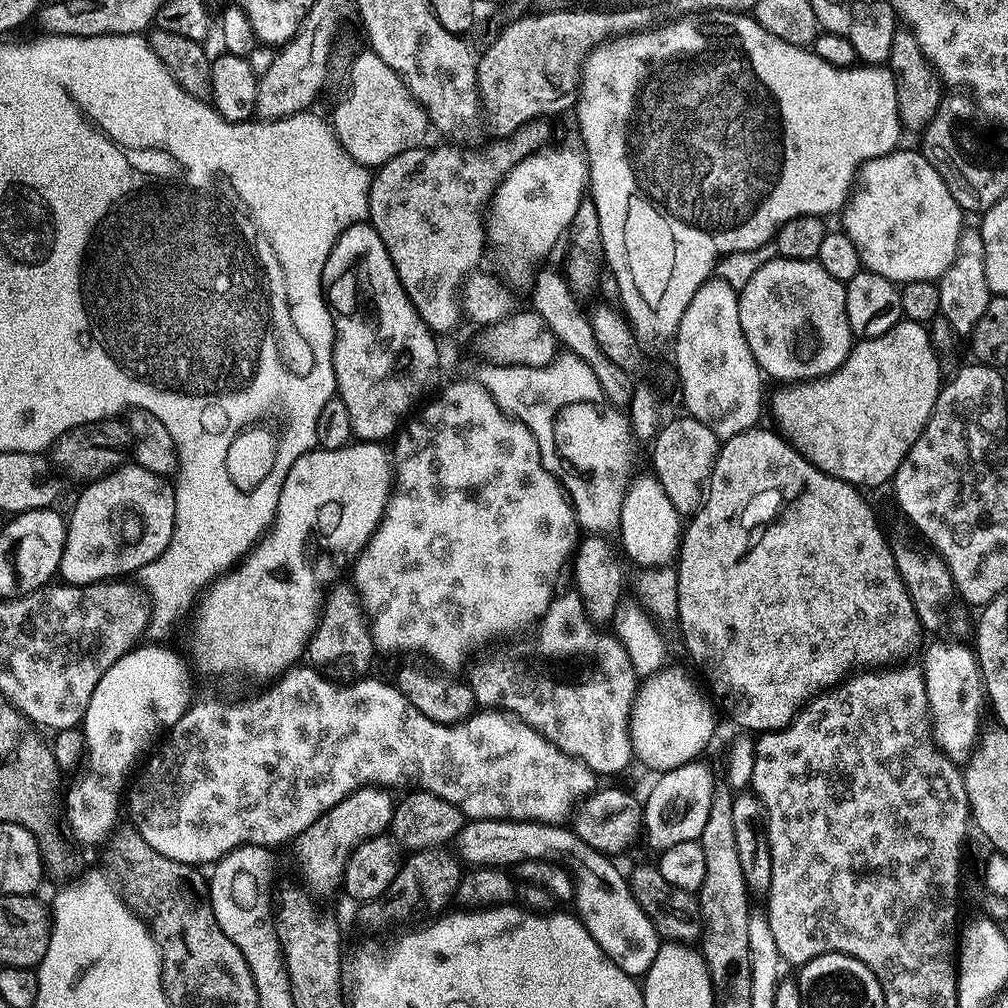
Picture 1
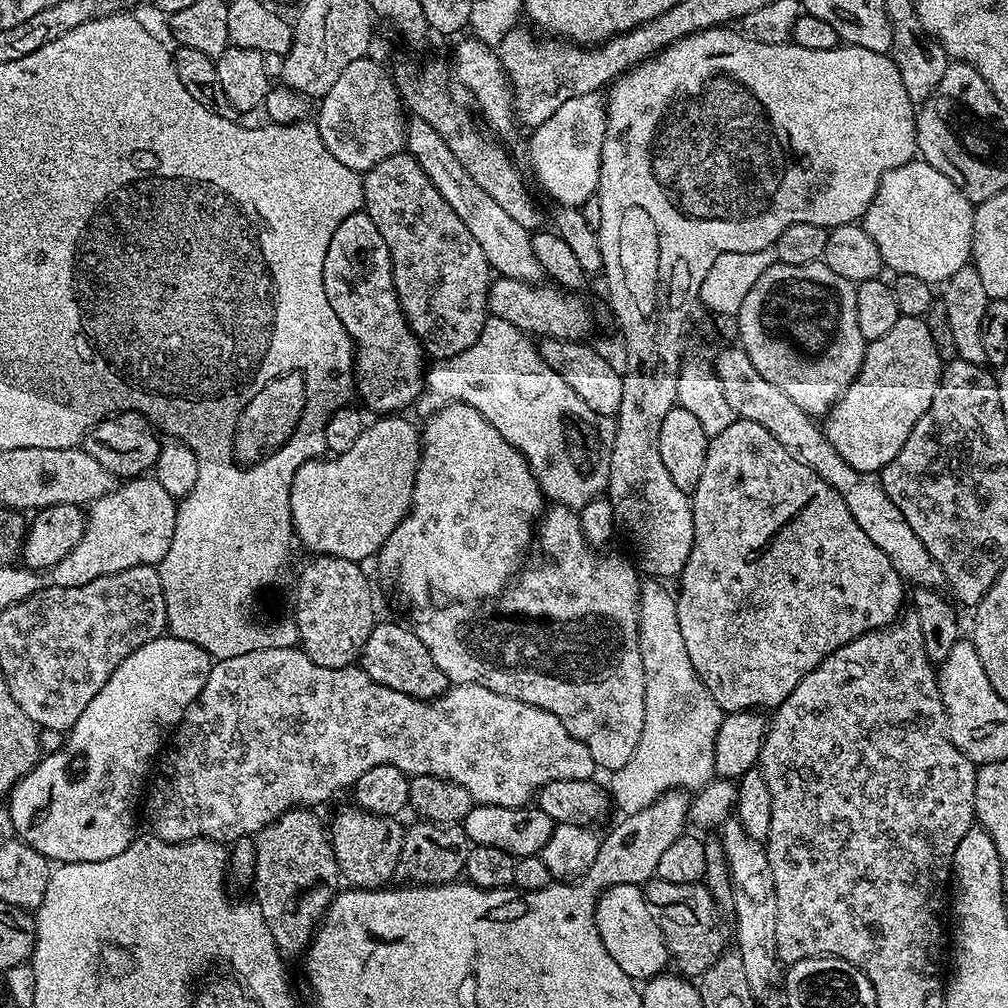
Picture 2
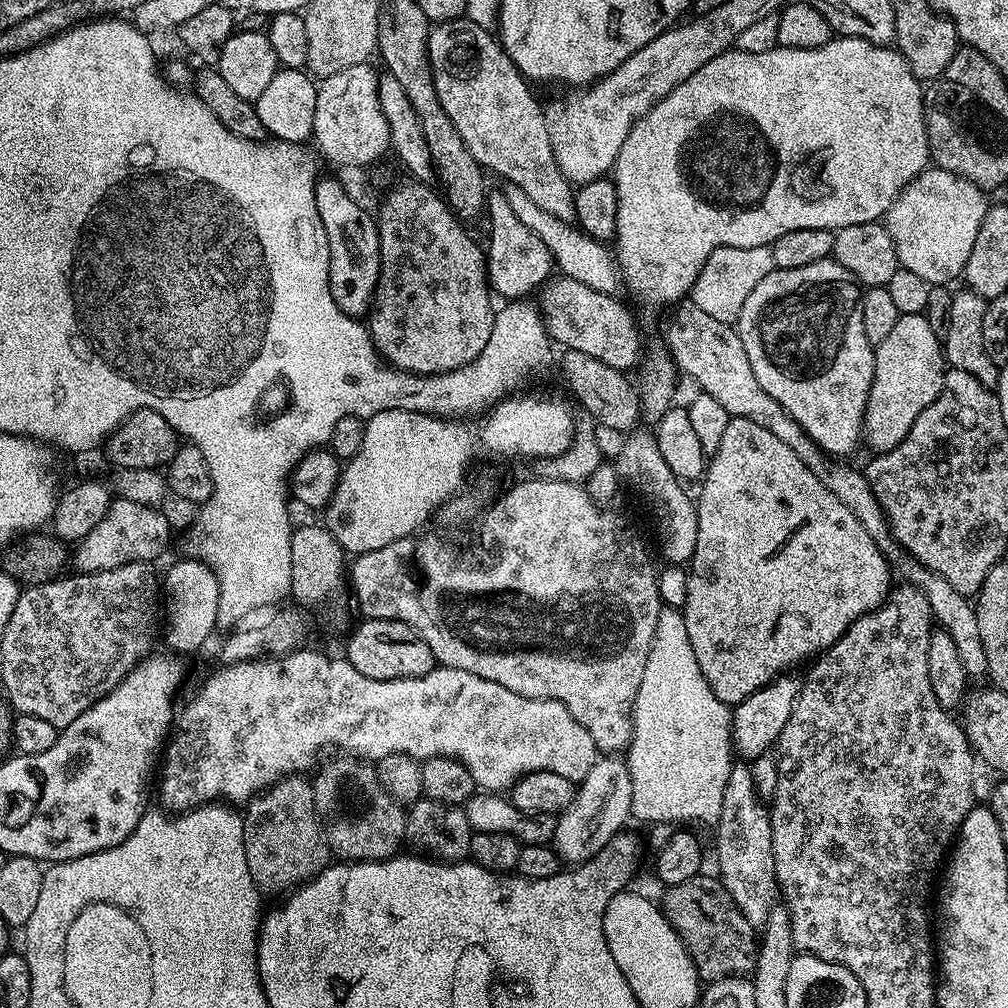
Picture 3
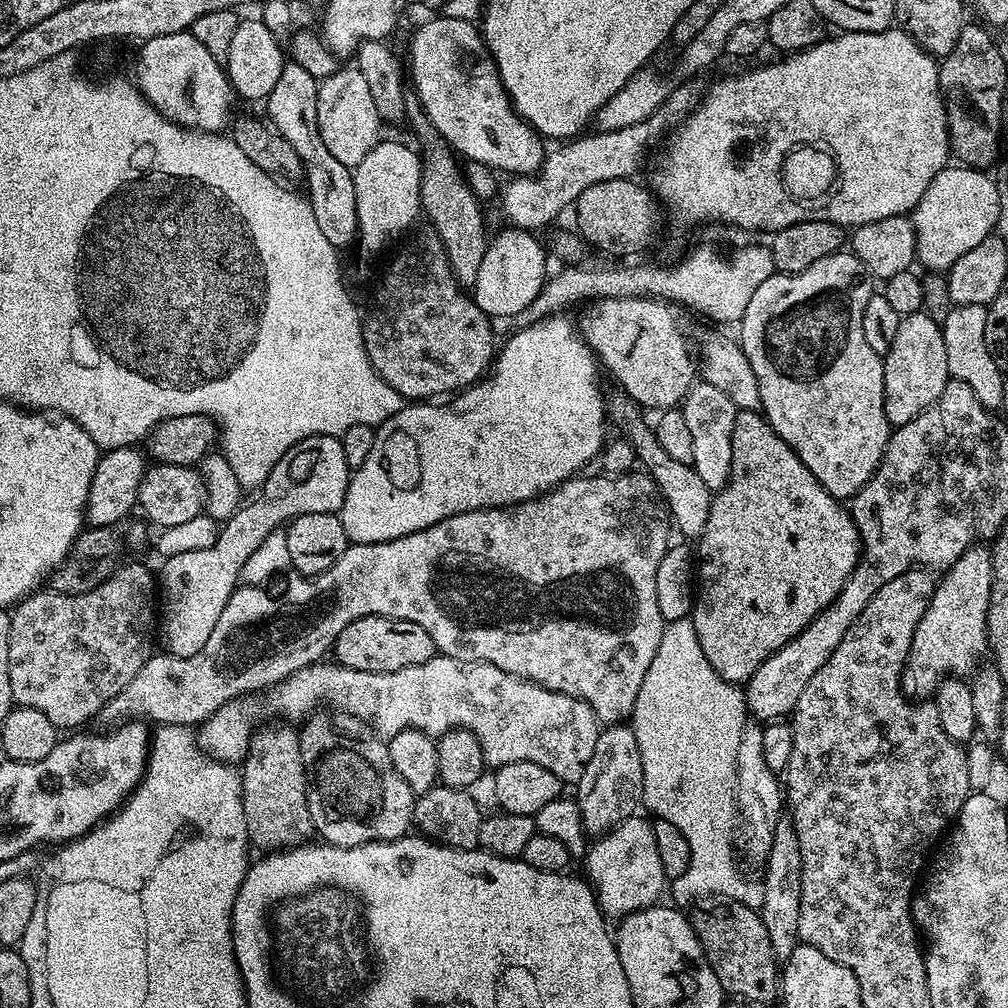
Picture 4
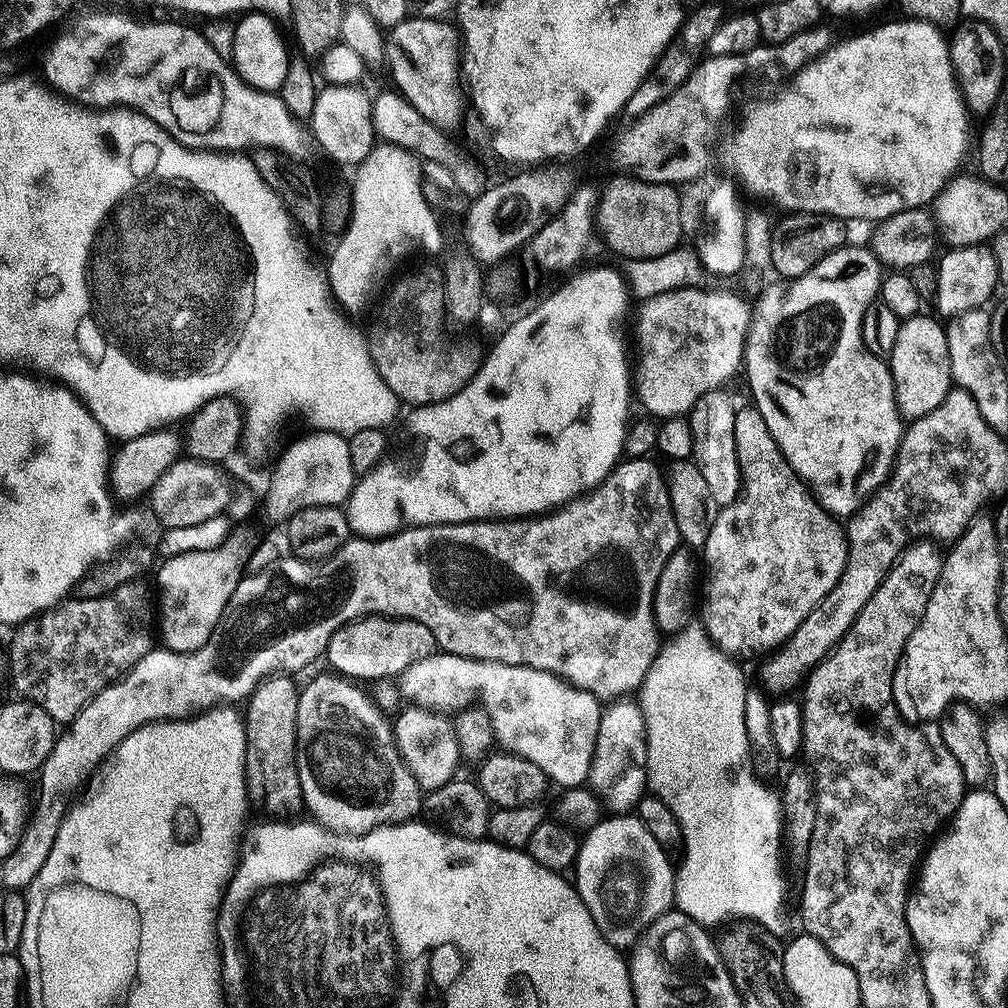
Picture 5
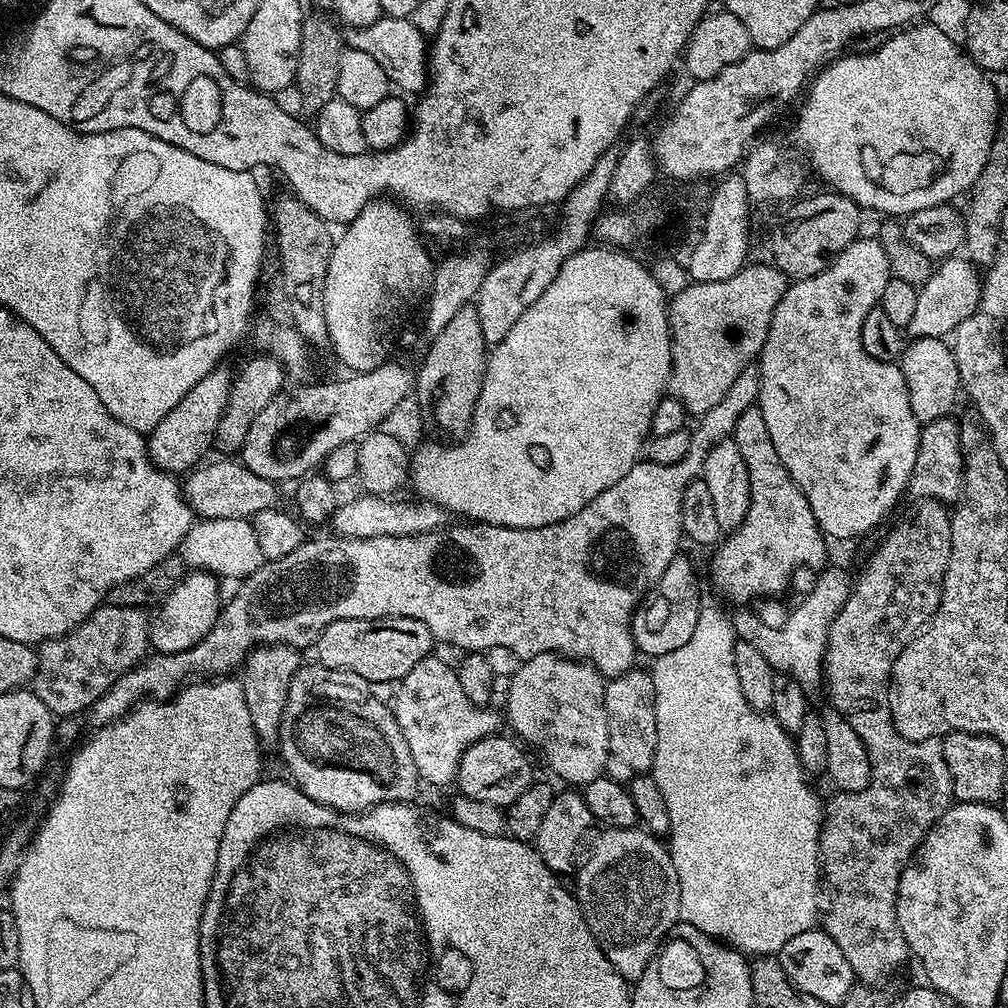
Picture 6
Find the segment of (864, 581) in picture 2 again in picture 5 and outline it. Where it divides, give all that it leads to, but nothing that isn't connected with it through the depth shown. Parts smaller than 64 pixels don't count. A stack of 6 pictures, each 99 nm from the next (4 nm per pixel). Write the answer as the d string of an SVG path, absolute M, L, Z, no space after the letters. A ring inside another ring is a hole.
M755 406L737 407L734 418L734 446L740 463L742 487L736 503L721 507L710 538L702 549L702 568L708 571L708 585L702 588L702 626L716 647L733 658L748 656L751 652L777 649L792 639L794 630L834 590L848 557L848 537L841 521L832 516L812 495L780 452L778 442L766 430L766 421Z

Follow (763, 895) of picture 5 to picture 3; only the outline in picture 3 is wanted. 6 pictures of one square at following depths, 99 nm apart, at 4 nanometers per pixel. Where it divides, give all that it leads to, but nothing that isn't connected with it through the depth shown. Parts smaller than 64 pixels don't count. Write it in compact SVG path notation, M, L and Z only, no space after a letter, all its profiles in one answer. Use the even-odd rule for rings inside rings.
M664 606L661 607L658 614L654 642L650 646L646 670L642 670L642 686L638 686L638 694L632 711L632 741L626 749L626 763L630 770L633 817L641 816L648 826L696 826L692 824L715 826L718 822L718 818L722 814L722 790L726 790L726 778L730 778L730 770L734 767L732 708L723 704L710 690L706 678L702 678L702 670L698 670L698 658L694 658L694 650L690 647L690 634L686 634L686 618L679 608Z

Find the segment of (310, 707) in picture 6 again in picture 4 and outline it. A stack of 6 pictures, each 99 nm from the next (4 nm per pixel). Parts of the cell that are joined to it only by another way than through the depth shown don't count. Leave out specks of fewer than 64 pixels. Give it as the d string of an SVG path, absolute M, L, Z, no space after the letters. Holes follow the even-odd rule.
M321 710L303 721L299 734L304 772L308 775L310 818L315 835L323 843L353 848L409 835L417 795L394 770L387 743L368 725L349 712Z

